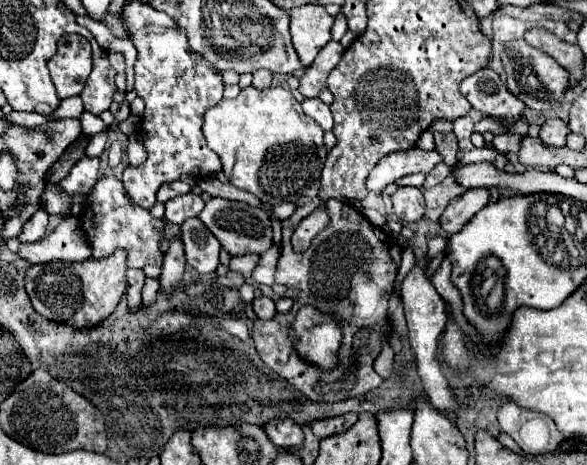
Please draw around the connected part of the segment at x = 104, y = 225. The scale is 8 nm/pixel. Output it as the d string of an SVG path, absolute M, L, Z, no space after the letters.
M105 176L97 180L95 188L87 194L87 206L81 212L81 226L83 232L91 244L93 258L105 258L115 248L125 248L129 252L127 266L129 268L145 268L147 264L163 264L163 252L159 250L159 242L165 236L163 232L163 220L157 220L149 214L149 210L137 206L127 190L123 188L123 182L115 176Z

